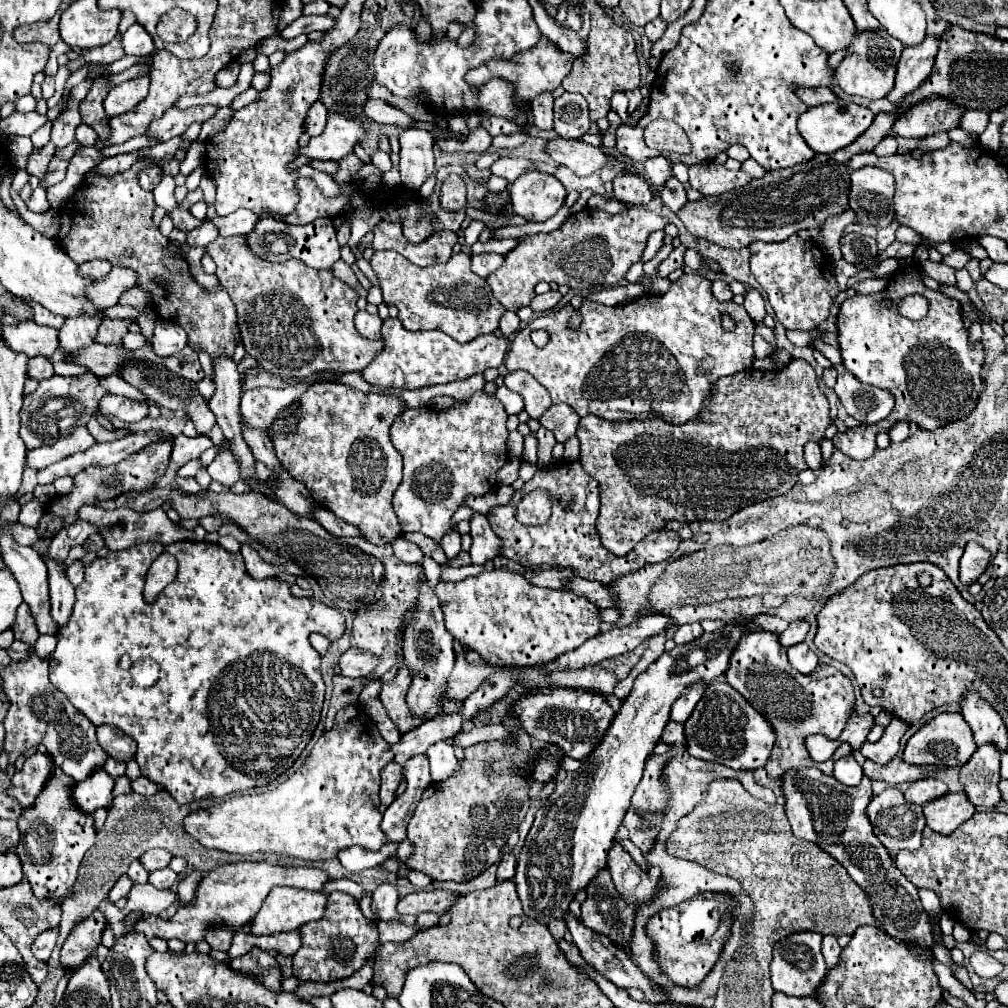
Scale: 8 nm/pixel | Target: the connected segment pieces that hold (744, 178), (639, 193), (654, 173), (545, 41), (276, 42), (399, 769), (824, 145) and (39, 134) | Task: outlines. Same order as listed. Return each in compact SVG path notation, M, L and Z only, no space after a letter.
M713 160L711 162L697 162L689 170L691 188L699 190L705 196L717 196L727 190L745 186L749 180L751 178L743 170L731 172L723 164L717 164Z
M617 174L613 180L613 194L619 202L629 206L645 206L653 198L649 182L637 174Z
M655 156L655 158L645 160L643 170L645 170L651 186L659 186L671 176L671 164L665 156Z
M543 36L537 46L533 46L531 50L515 54L511 60L491 60L485 66L469 70L469 74L465 76L465 80L471 86L481 86L491 76L499 76L499 78L505 78L505 80L509 80L509 82L515 84L515 88L517 88L517 100L521 100L521 98L533 100L537 94L541 94L545 90L553 92L557 86L561 86L563 78L571 72L573 60L575 60L573 54L565 54L559 46L553 46L553 42L549 42L549 38Z
M279 34L273 35L265 42L261 42L259 46L257 46L257 52L259 54L267 54L267 56L271 56L275 51L285 50L285 52L291 52L291 50L299 50L305 42L307 42L309 38L307 36L297 36L297 38L293 38L293 40L285 40Z
M389 762L385 770L381 770L381 804L389 806L395 800L395 788L405 778L405 766L397 762Z
M837 100L831 104L821 104L815 108L809 108L805 114L801 114L797 128L799 134L805 138L805 142L815 150L815 152L823 152L823 154L833 154L845 146L849 146L851 142L855 142L873 122L873 112L865 106L853 104L853 102L845 102L845 100Z
M47 122L43 128L39 128L39 130L31 136L33 146L35 146L35 148L43 148L43 146L49 142L49 134L51 134L51 124Z

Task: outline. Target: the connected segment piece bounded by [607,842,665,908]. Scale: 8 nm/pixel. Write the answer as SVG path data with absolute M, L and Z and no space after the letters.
M619 842L611 846L607 866L611 870L617 892L635 908L651 906L657 900L657 894L661 894L661 890L665 888L665 882L661 882L661 878L651 878L647 870L637 866L637 862L631 860L631 856L621 848Z

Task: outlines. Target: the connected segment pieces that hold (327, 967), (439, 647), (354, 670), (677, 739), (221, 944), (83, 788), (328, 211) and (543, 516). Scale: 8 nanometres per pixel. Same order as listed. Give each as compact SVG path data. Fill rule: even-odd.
M343 892L329 894L323 918L301 926L299 934L303 944L293 956L293 976L299 980L329 982L349 978L377 948L377 928L373 924L367 924L361 914L359 902Z
M421 570L421 598L417 598L417 606L413 606L413 610L409 610L409 626L405 630L405 642L403 642L403 652L405 652L403 666L407 670L411 670L411 674L413 674L407 702L409 702L409 710L413 712L413 716L417 716L421 720L435 718L437 714L443 712L441 700L447 696L445 682L447 682L447 678L453 670L453 662L455 662L453 642L455 642L453 636L449 634L449 630L445 630L439 600Z
M349 648L341 658L339 658L339 668L341 668L341 676L349 676L349 678L361 678L367 674L367 670L373 670L377 666L379 658L371 656L367 662L367 652L365 650L357 650L357 648Z
M669 722L663 730L663 736L661 736L661 742L673 746L673 744L685 744L685 734L683 734L683 724L677 724L677 722Z
M213 928L207 932L207 942L211 944L213 950L221 950L221 952L227 952L229 946L231 946L231 938L233 938L233 932L229 932L227 928Z
M97 768L89 778L71 786L71 798L77 810L95 812L97 808L107 808L111 804L111 790L113 778L103 768Z
M299 178L297 180L299 190L299 204L297 208L285 218L287 224L309 224L317 218L335 218L343 216L343 212L349 208L347 198L323 198L321 190L311 178Z
M533 490L521 498L517 504L517 518L521 524L539 526L549 520L551 514L551 498L545 494L545 490Z

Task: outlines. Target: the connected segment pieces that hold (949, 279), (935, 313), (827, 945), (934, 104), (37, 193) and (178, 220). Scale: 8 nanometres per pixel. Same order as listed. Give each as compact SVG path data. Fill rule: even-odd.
M925 260L923 262L923 272L929 278L935 278L939 284L957 284L957 278L955 278L957 270L947 266L947 264L937 264L933 260Z
M911 262L911 264L903 266L901 270L897 270L891 276L891 280L883 292L873 294L873 296L847 298L841 304L841 310L837 316L837 328L839 328L843 366L851 374L855 374L857 380L871 384L871 386L877 386L877 388L885 388L895 398L893 412L889 414L889 418L885 418L873 426L875 432L889 430L897 420L905 420L909 424L913 422L925 430L935 430L939 426L945 426L949 422L965 418L973 410L973 406L979 398L979 392L983 390L983 382L981 382L983 350L981 350L981 344L979 342L975 346L969 344L969 332L963 326L961 304L953 298L943 296L937 290L927 288L921 280L921 268L917 266L917 262ZM909 294L921 294L929 300L929 312L923 320L915 322L915 320L903 318L899 314L899 302L901 302L901 298L905 298ZM883 298L891 298L893 306L881 308L879 302Z
M831 934L823 938L823 958L825 958L829 970L831 970L833 966L839 966L839 960L841 960L841 946L837 944L837 938L831 936Z
M931 98L901 114L891 128L891 136L925 138L937 132L947 132L959 126L963 112L963 108L953 106L953 102L947 102L945 98Z
M37 188L37 190L33 190L33 194L31 194L31 198L27 200L27 208L31 210L31 212L47 212L49 208L51 208L51 204L49 204L49 200L47 200L47 190L45 188Z
M175 208L171 212L167 212L175 224L175 228L183 230L183 232L189 232L193 228L197 228L201 224L201 220L197 220L189 210L181 210L181 208Z

